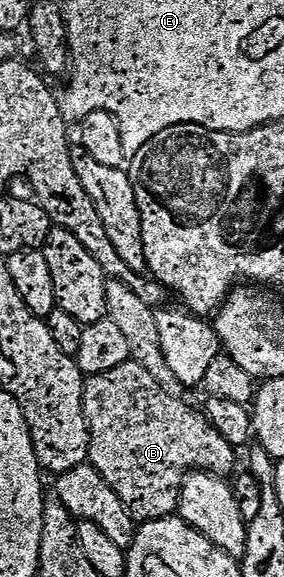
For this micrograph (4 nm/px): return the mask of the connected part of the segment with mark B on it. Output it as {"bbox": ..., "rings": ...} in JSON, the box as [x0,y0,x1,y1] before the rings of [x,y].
{"bbox":[83,361,233,524],"rings":[[[133,361],[117,365],[117,369],[109,369],[109,373],[92,375],[83,384],[83,412],[91,438],[87,446],[90,466],[95,467],[109,489],[121,497],[136,524],[172,518],[178,512],[179,493],[188,475],[197,471],[220,477],[232,474],[233,449],[229,441],[225,441],[225,437],[213,429],[206,414],[199,412],[198,415],[183,401],[178,395],[165,393],[165,389],[153,381],[153,376]]]}

